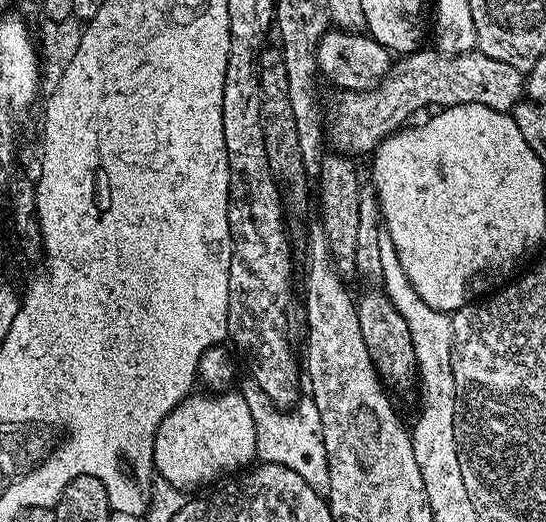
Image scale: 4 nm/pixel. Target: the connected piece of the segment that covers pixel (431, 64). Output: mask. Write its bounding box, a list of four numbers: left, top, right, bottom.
[324,49,524,157]

